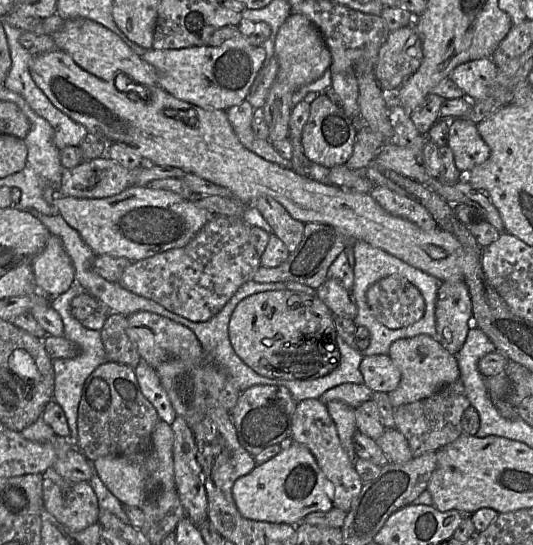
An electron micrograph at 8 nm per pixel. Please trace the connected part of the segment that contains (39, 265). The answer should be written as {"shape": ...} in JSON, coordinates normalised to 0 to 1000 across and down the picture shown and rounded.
{"shape":[[[96,431],[79,462],[62,479],[62,499],[73,536],[103,545],[141,517],[141,494],[114,439]]]}

